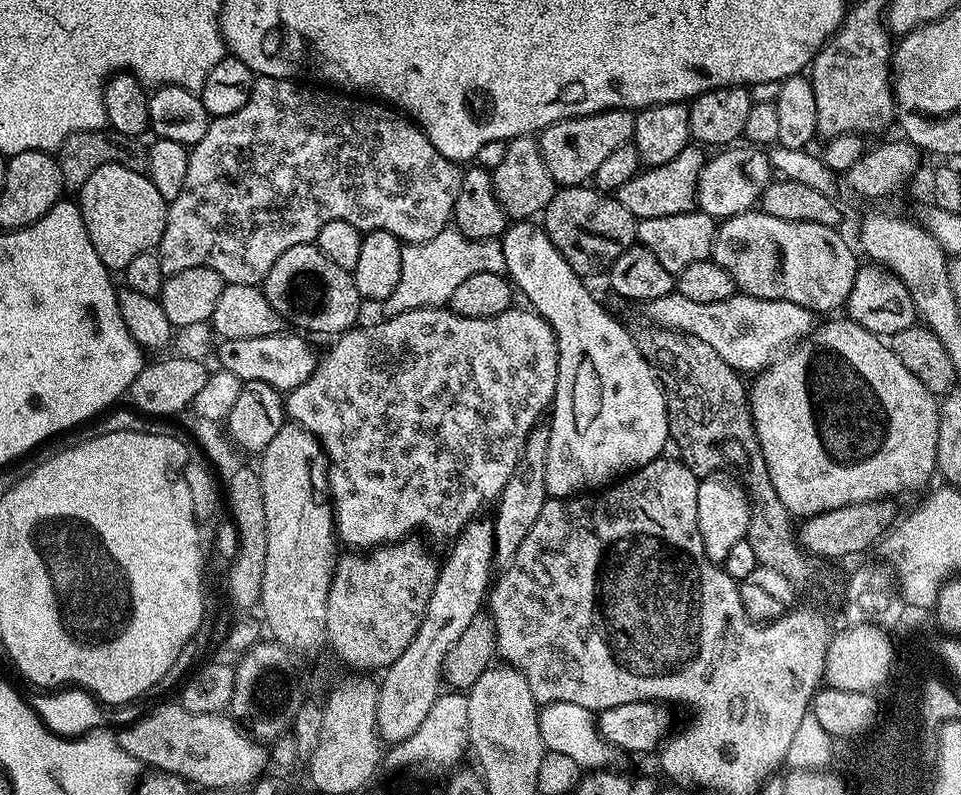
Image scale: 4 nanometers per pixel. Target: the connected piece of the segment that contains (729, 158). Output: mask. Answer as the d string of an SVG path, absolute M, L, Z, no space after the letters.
M728 146L717 154L714 160L709 159L700 172L700 186L697 192L697 203L699 211L707 216L717 218L727 218L737 216L739 212L747 212L759 201L761 194L766 190L766 186L774 179L774 169L769 153L760 146Z

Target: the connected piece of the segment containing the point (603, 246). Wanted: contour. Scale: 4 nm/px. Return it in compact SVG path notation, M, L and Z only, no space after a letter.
M592 186L561 187L542 213L544 233L568 265L581 274L611 269L612 263L637 243L637 223L636 217L616 200L615 195L598 192Z

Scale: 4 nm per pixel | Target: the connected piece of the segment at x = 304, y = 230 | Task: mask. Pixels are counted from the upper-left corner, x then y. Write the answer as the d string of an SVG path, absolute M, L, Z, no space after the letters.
M256 76L252 81L246 106L242 106L242 110L234 110L234 114L209 119L206 134L198 143L191 145L186 182L182 182L182 194L178 194L178 198L171 200L168 205L166 230L158 245L162 270L165 274L171 274L186 268L214 266L216 273L229 284L259 285L270 274L270 266L274 266L274 262L278 262L278 258L282 258L282 254L286 254L290 246L313 243L318 230L322 230L326 222L335 220L350 222L350 226L360 229L361 233L386 230L397 236L401 242L421 244L449 227L463 177L464 172L457 161L443 156L421 128L407 115L398 114L397 109L387 103L373 102L368 98L353 98L324 86L305 86L295 79L279 80L273 76Z

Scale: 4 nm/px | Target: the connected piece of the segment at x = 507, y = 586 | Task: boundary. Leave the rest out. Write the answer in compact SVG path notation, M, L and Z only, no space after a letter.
M658 459L646 466L629 472L627 476L605 487L599 494L581 494L571 498L548 498L541 513L535 519L529 532L512 555L512 561L495 577L486 597L486 612L490 617L494 633L495 651L507 667L524 676L529 684L530 694L537 705L570 702L574 706L603 710L618 708L626 703L656 700L656 692L668 692L668 664L676 660L688 660L676 644L684 636L696 636L700 644L716 644L716 632L724 624L724 616L736 612L736 596L740 593L737 581L724 573L721 565L706 556L704 535L698 526L698 486L700 480L684 465L684 461Z

